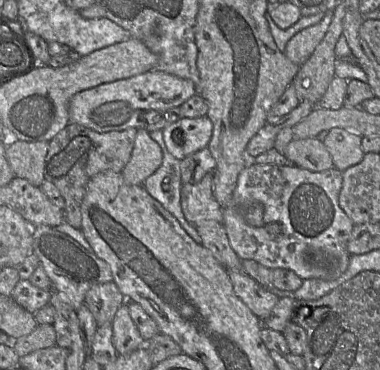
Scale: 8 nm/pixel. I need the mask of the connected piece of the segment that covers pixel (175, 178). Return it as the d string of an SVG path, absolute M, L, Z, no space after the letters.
M162 130L149 132L162 149L163 160L161 166L144 181L147 192L155 198L180 223L187 234L198 244L202 239L196 227L187 221L181 208L181 160L169 153L165 146Z

